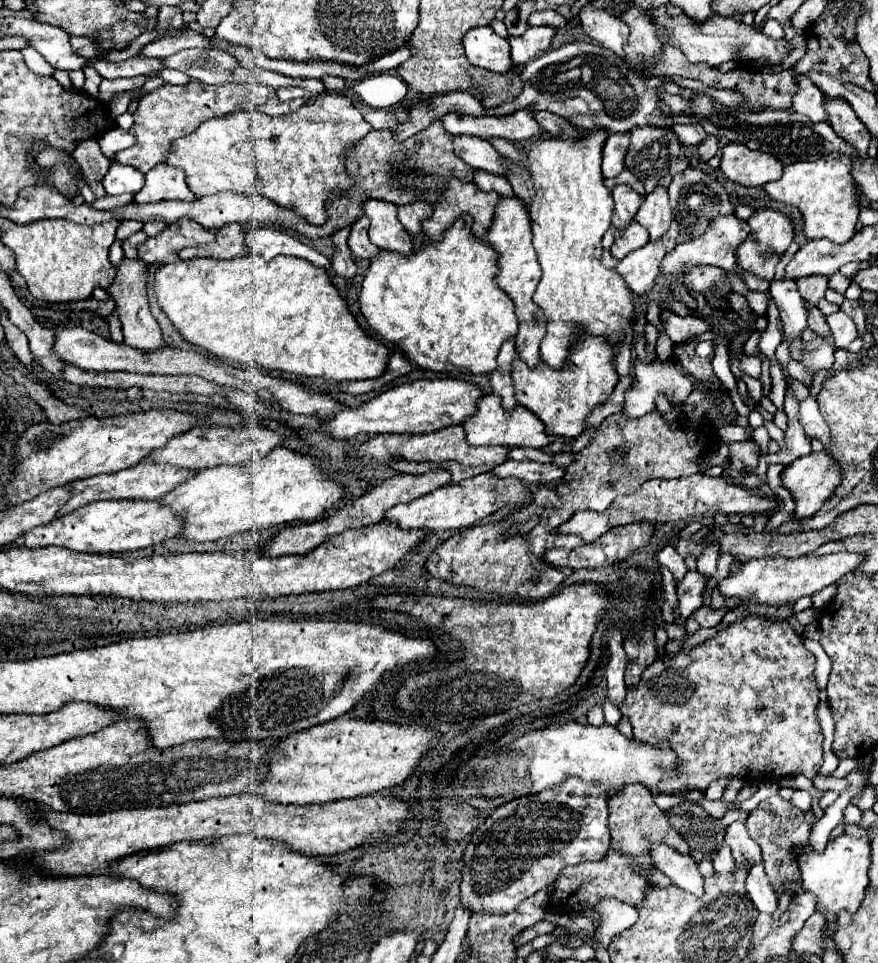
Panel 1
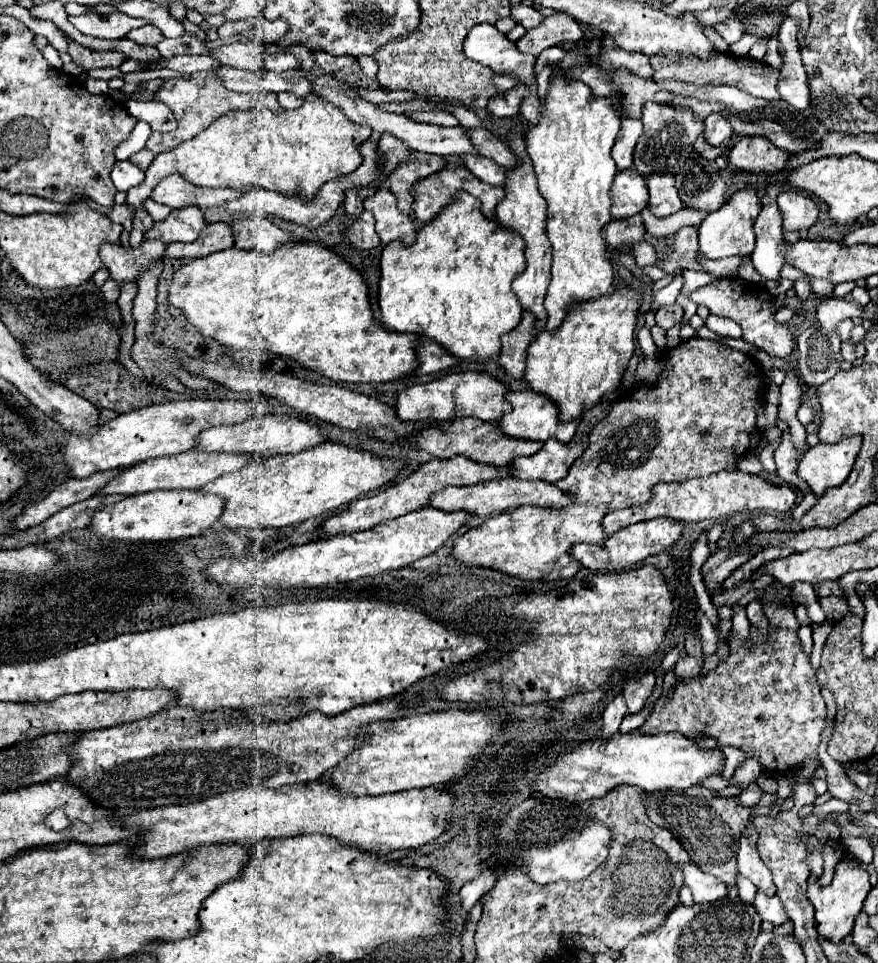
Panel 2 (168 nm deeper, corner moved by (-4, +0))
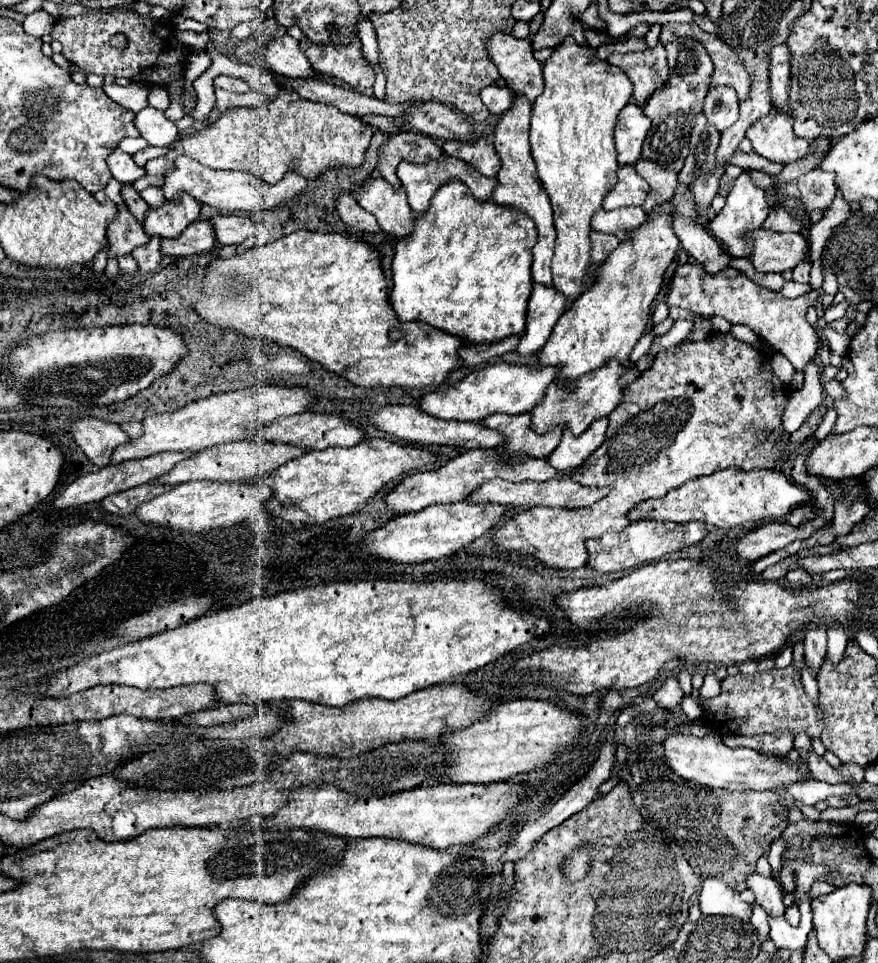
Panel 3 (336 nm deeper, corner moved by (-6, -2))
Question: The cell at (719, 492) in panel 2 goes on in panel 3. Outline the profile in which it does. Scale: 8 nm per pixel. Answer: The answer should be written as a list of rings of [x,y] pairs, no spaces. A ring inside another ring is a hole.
[[[726,468],[716,474],[696,478],[680,488],[670,490],[664,498],[650,498],[640,502],[628,514],[630,522],[636,520],[670,520],[670,522],[706,522],[716,528],[738,528],[758,524],[762,520],[776,520],[786,516],[792,508],[808,502],[808,492],[794,484],[780,470],[742,470],[742,468]]]

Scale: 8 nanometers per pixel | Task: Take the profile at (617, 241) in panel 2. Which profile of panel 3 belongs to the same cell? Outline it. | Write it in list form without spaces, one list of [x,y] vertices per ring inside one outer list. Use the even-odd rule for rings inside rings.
[[[618,208],[618,210],[598,210],[592,216],[592,228],[598,232],[614,234],[618,230],[634,230],[642,226],[646,220],[646,214],[642,208]]]

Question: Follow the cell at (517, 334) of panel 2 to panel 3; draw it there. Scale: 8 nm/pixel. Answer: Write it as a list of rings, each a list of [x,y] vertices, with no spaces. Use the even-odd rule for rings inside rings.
[[[534,284],[534,290],[528,302],[526,332],[520,338],[516,352],[520,356],[530,356],[536,350],[540,350],[546,344],[564,308],[566,308],[566,298],[562,298],[562,294],[554,286]]]

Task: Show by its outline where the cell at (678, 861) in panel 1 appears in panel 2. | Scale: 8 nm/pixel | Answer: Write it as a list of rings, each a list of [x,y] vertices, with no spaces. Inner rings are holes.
[[[692,862],[680,864],[680,868],[684,872],[684,884],[690,886],[690,890],[694,894],[694,902],[698,902],[698,904],[714,902],[714,900],[720,900],[720,898],[724,898],[728,894],[728,888],[726,888],[724,882],[720,882],[712,874],[702,872]]]

